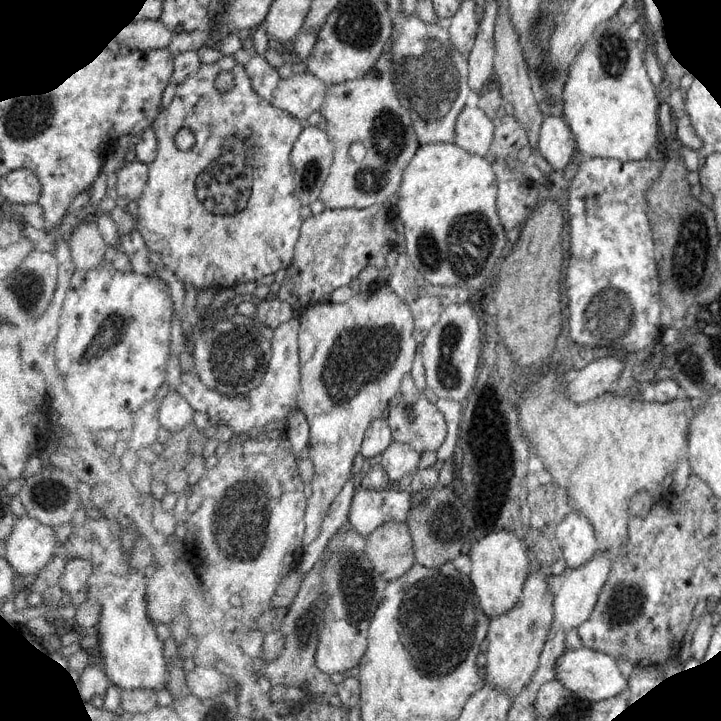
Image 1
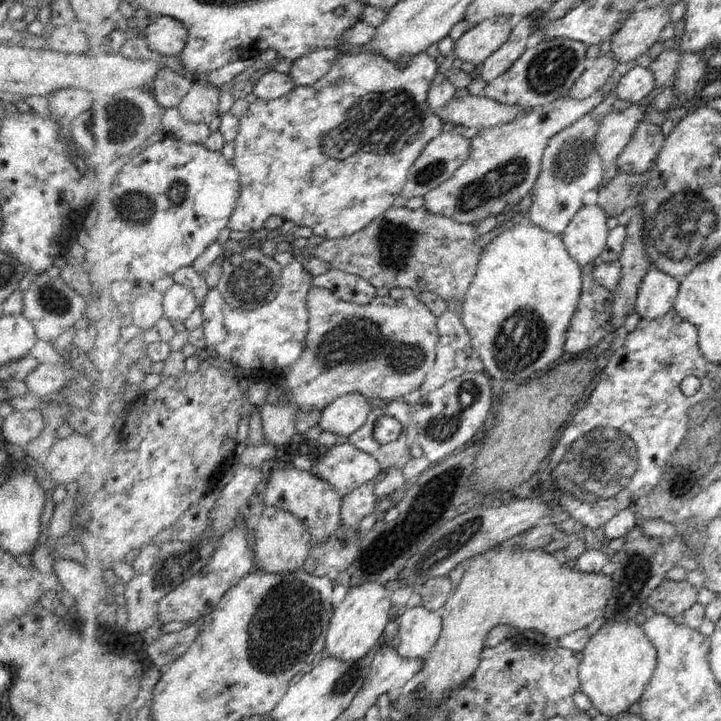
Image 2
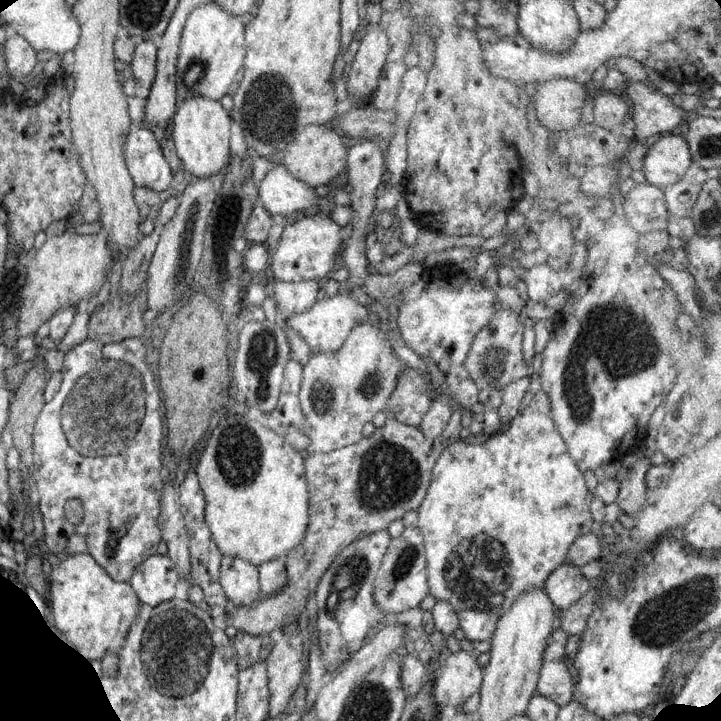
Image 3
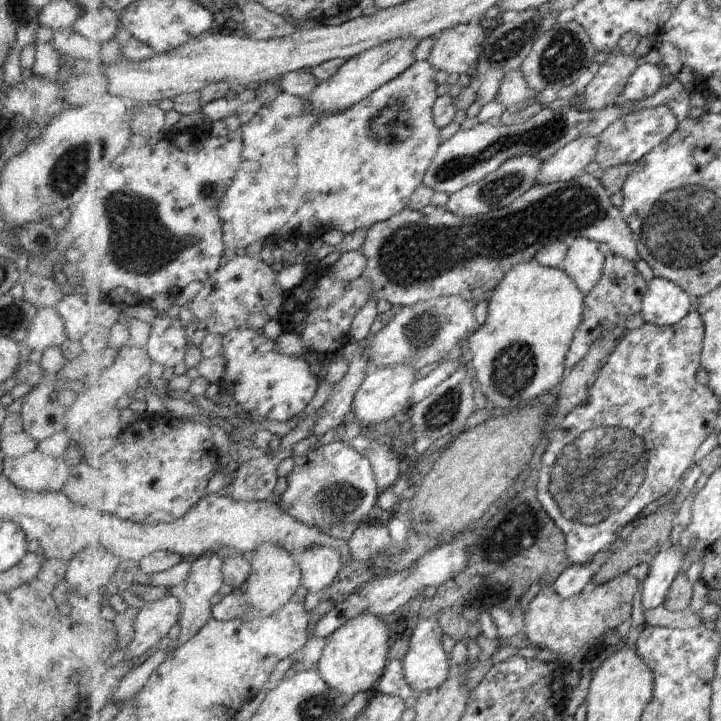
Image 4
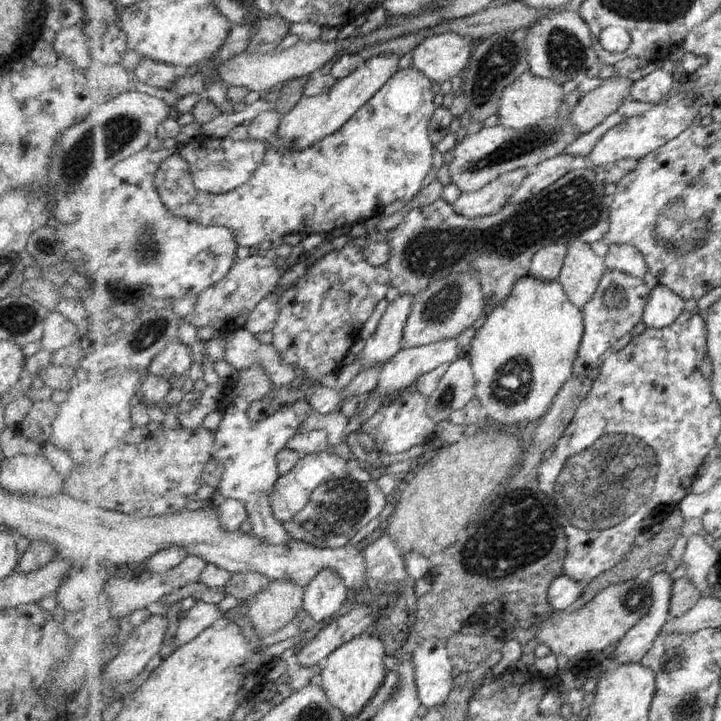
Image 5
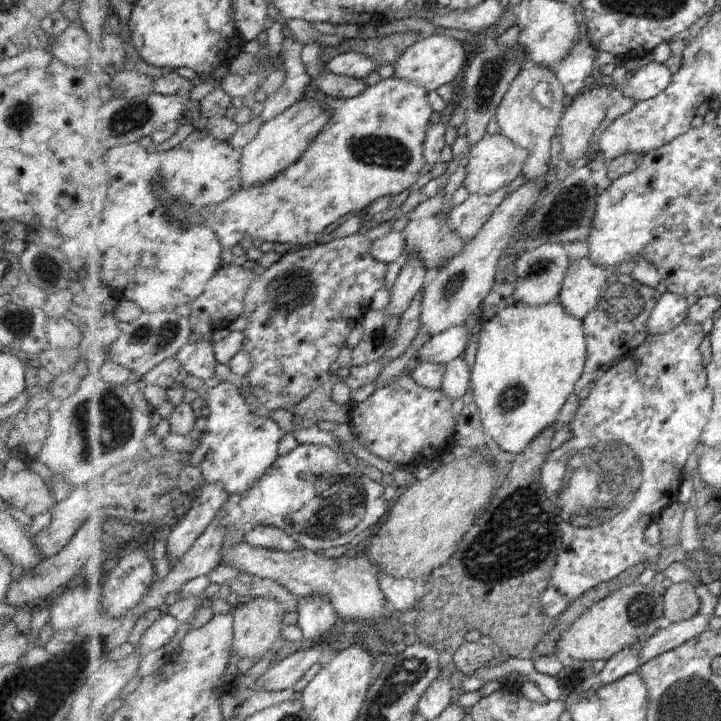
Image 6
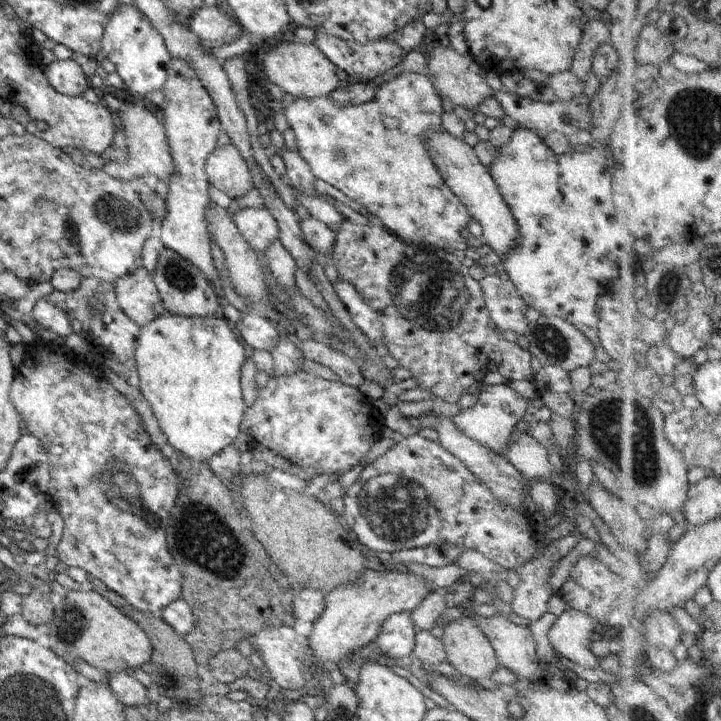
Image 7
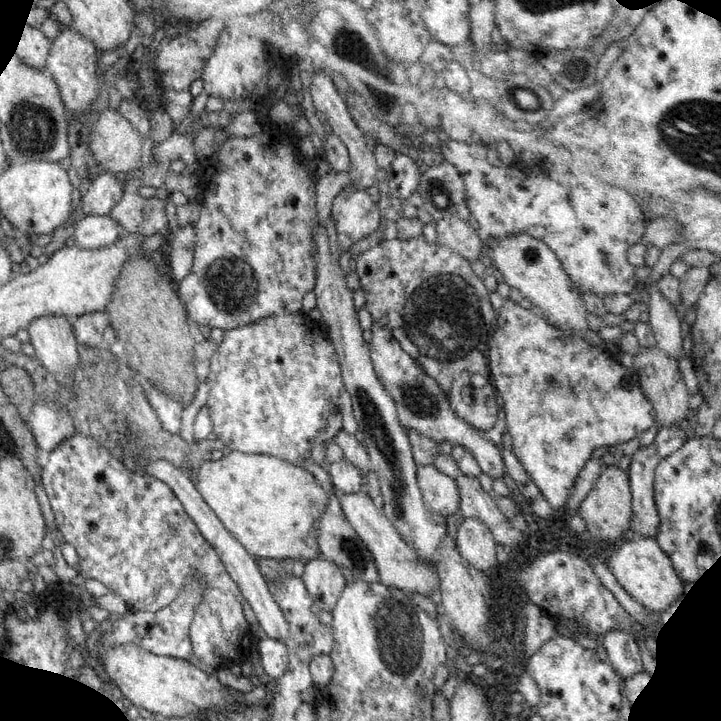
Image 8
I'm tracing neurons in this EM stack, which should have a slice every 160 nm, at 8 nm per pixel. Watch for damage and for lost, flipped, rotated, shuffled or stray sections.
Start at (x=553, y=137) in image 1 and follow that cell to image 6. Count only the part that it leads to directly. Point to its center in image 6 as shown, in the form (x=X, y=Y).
(x=672, y=310)

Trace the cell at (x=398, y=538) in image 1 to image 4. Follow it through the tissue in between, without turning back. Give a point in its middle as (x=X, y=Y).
(x=276, y=574)

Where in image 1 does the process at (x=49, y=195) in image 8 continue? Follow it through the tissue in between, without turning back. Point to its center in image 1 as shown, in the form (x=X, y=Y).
(x=501, y=559)

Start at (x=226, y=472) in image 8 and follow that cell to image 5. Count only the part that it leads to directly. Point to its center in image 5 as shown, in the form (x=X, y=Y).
(x=526, y=350)

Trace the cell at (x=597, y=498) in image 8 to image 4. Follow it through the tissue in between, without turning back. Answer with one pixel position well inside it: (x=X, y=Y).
(x=458, y=51)

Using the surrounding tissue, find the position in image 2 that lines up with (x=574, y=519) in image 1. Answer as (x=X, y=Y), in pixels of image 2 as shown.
(x=442, y=605)

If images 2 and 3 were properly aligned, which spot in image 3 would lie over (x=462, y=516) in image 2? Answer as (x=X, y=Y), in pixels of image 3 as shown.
(x=189, y=290)

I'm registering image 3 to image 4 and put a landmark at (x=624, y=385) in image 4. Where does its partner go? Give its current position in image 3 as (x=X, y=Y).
(x=129, y=491)

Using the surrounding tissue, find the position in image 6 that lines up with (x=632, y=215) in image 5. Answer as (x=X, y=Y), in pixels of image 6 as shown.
(x=634, y=216)

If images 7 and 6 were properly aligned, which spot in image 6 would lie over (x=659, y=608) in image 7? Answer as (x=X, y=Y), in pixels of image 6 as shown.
(x=61, y=608)

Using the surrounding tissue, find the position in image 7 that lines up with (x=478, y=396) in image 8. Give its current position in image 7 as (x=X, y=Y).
(x=364, y=234)

